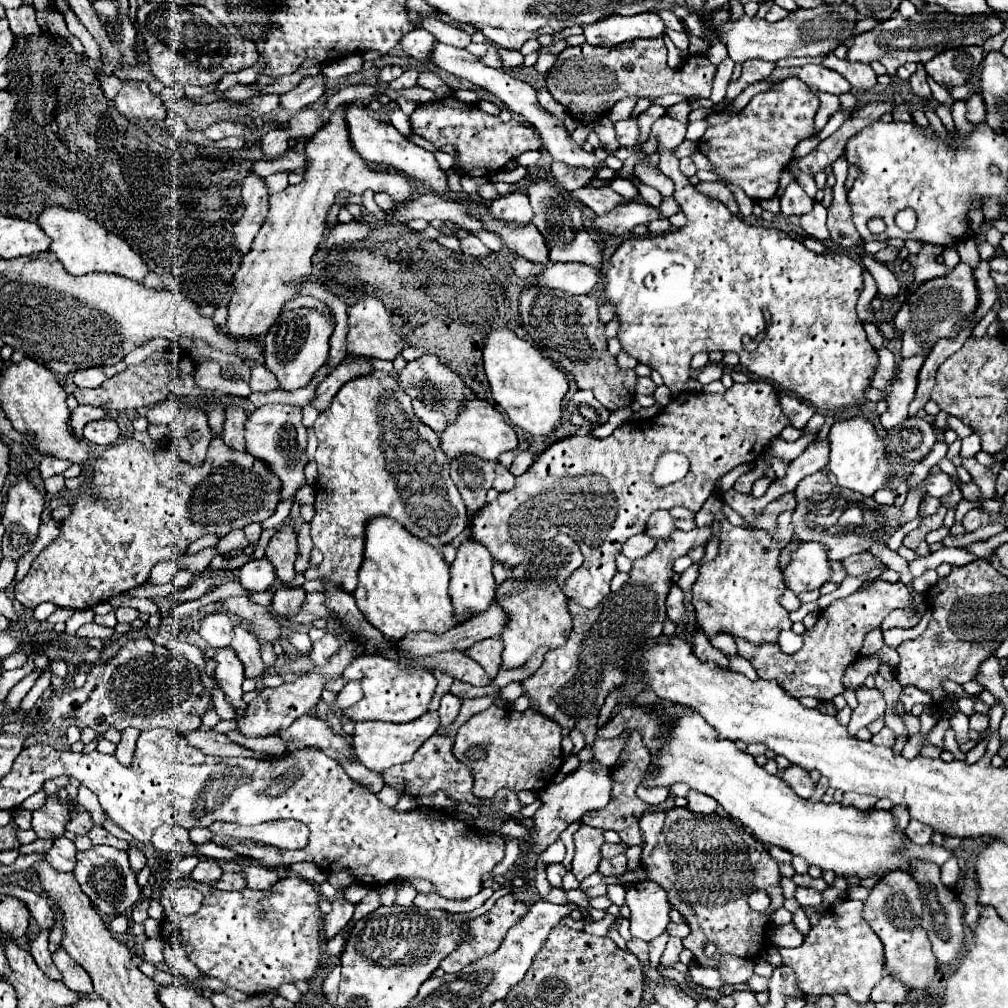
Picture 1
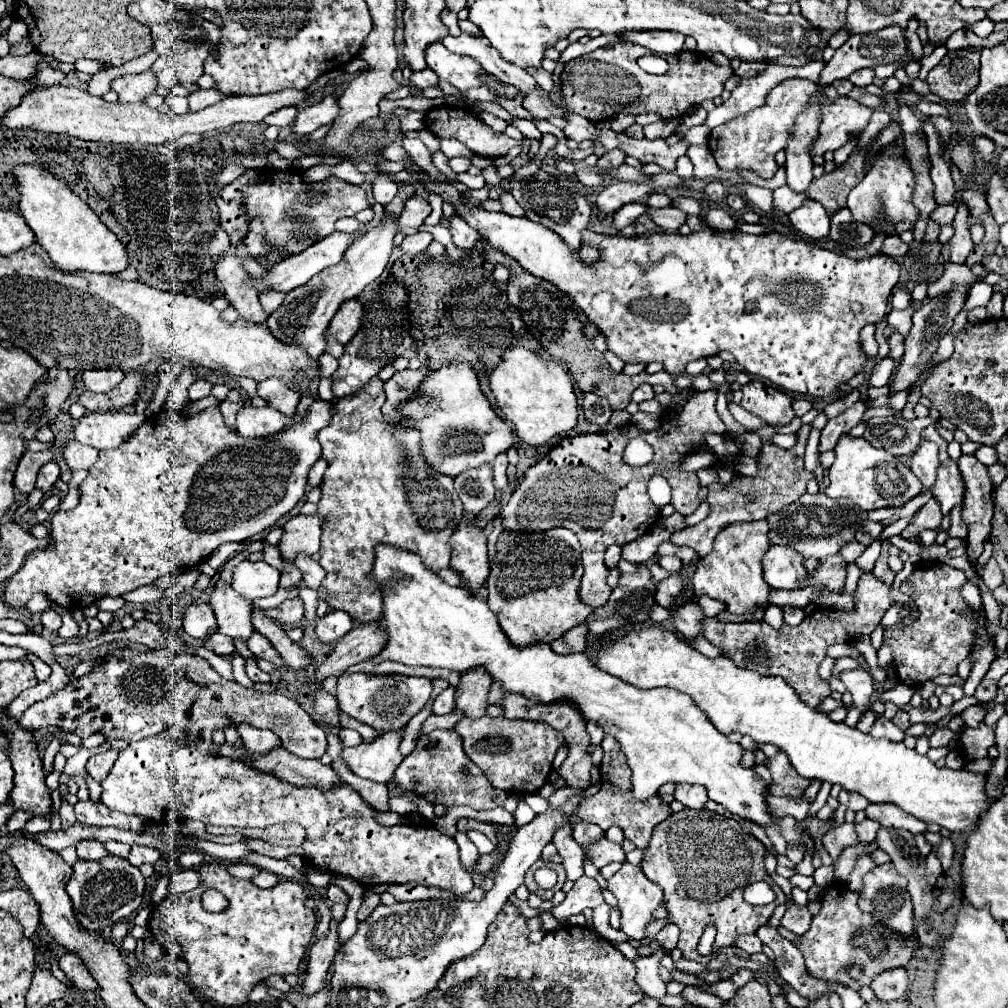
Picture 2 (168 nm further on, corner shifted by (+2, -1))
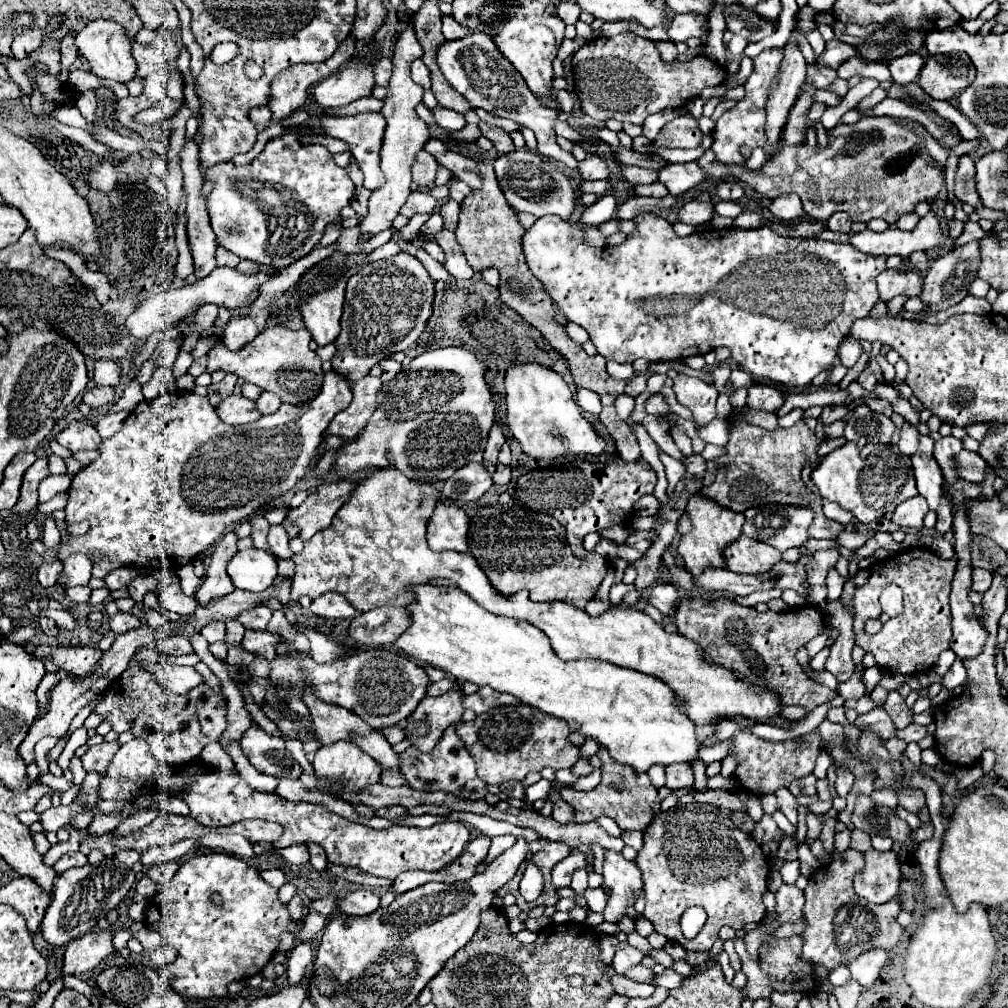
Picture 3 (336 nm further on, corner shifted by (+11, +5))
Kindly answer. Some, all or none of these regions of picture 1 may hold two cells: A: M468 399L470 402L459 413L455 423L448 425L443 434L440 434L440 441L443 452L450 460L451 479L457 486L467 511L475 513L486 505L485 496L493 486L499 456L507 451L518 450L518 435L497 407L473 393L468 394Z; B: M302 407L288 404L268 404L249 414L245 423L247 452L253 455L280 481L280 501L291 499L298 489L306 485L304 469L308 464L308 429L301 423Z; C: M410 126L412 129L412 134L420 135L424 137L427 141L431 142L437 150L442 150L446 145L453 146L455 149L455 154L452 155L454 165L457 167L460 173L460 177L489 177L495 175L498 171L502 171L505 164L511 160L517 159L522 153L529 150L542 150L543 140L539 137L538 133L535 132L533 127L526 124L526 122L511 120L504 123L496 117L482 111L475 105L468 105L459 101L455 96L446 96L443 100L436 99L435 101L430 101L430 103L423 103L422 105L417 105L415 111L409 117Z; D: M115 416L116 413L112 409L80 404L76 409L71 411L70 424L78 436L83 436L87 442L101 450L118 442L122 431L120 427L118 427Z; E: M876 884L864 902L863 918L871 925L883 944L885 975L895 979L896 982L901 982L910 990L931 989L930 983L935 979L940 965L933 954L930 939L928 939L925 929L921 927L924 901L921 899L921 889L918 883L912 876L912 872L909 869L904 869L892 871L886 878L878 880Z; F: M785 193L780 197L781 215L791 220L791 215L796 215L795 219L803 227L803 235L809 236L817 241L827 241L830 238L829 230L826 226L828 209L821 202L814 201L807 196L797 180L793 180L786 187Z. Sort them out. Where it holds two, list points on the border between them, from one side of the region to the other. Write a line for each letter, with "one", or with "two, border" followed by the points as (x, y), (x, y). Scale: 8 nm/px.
A: two, border (449, 459), (458, 454), (470, 453), (489, 460), (497, 460)
B: one
C: one
D: two, border (114, 417), (90, 420), (81, 429), (82, 435)
E: one
F: two, border (815, 201), (810, 212), (803, 214), (797, 219)

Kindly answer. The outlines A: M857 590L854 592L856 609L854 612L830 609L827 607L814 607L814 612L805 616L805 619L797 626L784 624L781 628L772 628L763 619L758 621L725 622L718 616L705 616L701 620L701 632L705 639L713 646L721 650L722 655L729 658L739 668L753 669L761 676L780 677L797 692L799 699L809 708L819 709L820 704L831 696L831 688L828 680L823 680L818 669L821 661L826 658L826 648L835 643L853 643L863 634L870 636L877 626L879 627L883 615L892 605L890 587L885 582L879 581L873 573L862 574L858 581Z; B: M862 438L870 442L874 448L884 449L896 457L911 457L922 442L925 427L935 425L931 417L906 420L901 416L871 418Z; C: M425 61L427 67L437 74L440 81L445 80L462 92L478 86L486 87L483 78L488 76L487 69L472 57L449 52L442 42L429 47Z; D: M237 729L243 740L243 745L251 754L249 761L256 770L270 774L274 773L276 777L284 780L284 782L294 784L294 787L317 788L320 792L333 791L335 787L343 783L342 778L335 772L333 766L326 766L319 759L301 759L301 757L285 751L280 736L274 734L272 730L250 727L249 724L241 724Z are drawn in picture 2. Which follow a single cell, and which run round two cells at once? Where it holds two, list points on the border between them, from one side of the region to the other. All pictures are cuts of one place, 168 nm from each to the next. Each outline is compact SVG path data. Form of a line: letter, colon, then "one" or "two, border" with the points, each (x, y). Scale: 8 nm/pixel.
A: one
B: one
C: one
D: two, border (281, 747), (277, 750), (271, 750), (266, 754), (251, 754)

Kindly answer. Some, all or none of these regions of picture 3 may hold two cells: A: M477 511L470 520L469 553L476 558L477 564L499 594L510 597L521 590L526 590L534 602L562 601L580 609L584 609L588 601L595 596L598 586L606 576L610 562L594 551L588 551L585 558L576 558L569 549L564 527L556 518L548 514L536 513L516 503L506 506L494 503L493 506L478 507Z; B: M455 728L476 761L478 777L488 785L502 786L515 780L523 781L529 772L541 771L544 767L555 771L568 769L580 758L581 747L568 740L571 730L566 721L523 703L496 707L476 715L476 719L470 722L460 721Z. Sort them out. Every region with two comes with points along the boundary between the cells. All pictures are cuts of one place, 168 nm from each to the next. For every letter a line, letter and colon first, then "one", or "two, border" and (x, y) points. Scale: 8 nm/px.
A: one
B: one

